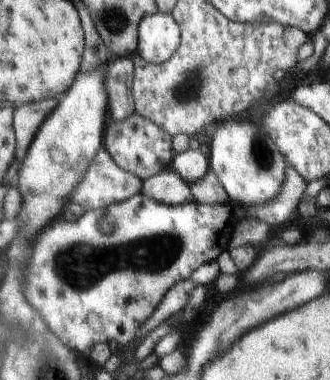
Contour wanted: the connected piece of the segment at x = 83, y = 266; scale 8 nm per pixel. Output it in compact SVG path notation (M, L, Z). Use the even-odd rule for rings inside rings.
M287 166L281 192L274 201L263 206L246 208L237 206L232 201L226 205L208 205L194 200L180 205L166 205L140 192L122 203L112 204L101 210L87 211L78 221L56 219L35 240L35 252L25 276L27 296L42 313L49 328L66 345L79 353L90 353L88 351L91 351L92 347L102 342L132 343L135 341L136 331L156 311L157 305L168 292L182 280L188 280L190 274L202 263L214 261L226 249L238 219L253 218L260 219L269 226L284 225L294 217L305 187L304 178L293 167ZM110 213L118 215L118 233L112 237L100 229L102 219Z

